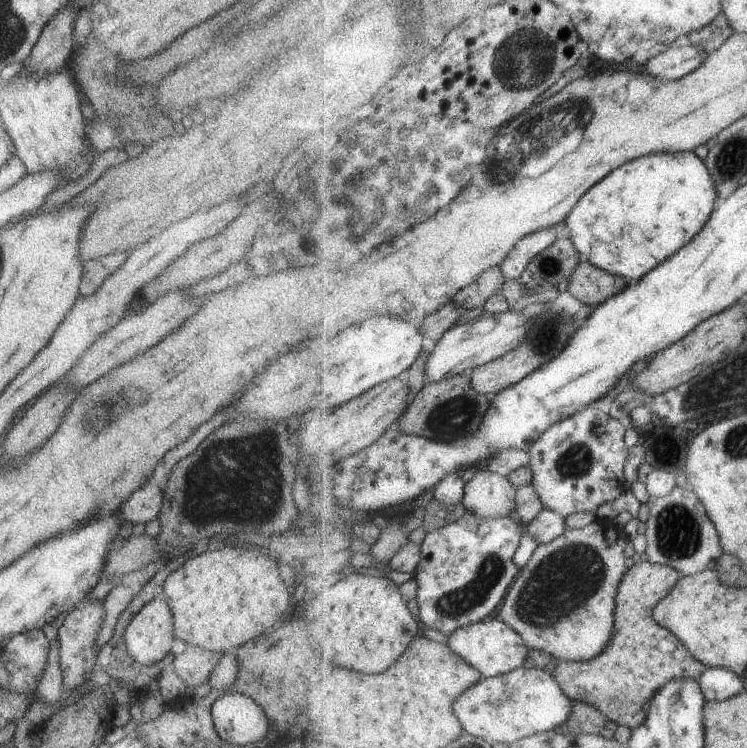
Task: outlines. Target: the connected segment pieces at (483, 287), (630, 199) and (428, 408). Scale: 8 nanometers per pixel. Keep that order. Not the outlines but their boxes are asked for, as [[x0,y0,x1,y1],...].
[[454,265,506,312],[565,151,717,283],[397,374,495,443]]

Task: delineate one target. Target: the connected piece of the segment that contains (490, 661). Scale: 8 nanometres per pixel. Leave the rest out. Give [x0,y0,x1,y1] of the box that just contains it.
[447,617,531,678]

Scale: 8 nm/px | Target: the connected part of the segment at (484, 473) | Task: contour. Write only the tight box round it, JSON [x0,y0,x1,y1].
[462,468,518,519]

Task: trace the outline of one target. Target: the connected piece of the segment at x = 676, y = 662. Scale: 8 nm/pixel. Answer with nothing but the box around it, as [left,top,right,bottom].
[551,560,707,729]

